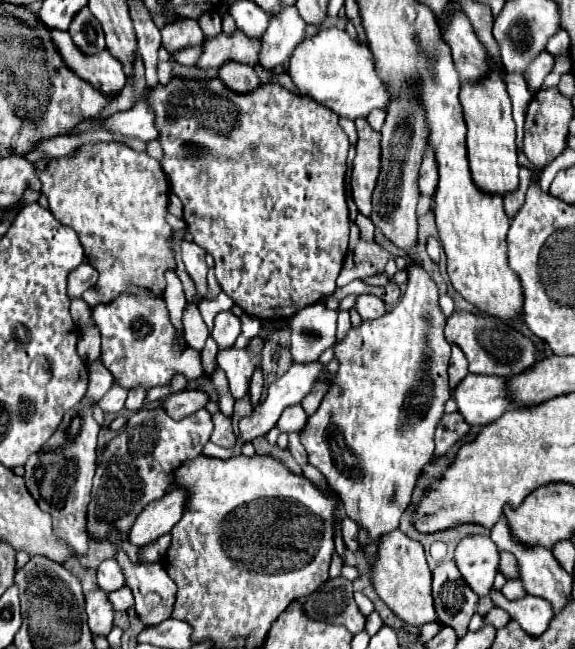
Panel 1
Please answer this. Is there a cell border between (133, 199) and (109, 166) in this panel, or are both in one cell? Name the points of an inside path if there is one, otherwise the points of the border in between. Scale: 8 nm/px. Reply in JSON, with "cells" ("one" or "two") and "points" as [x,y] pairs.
{"cells":"one","points":[[128,186],[111,175]]}

